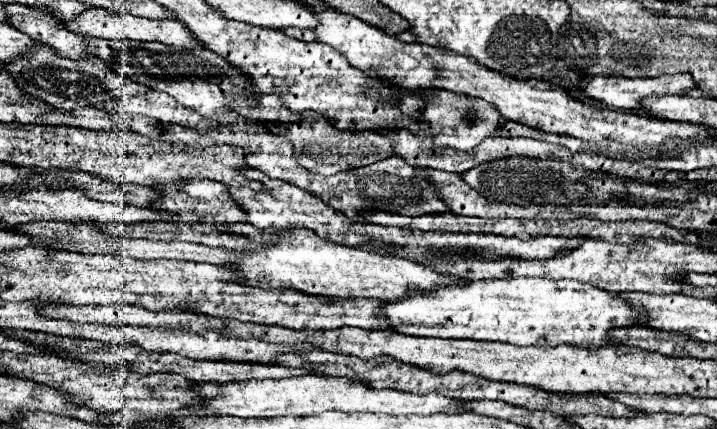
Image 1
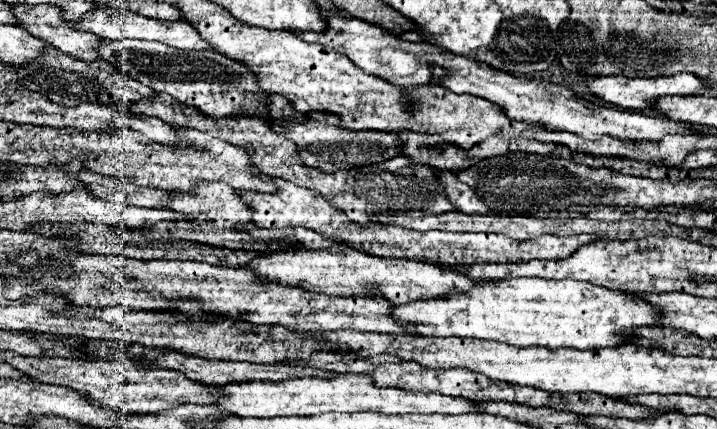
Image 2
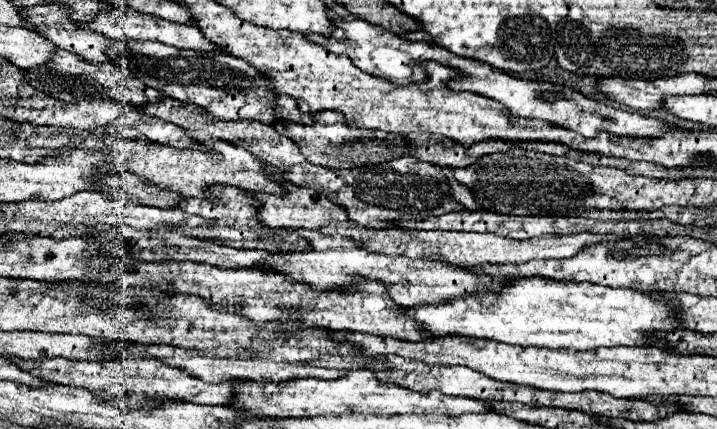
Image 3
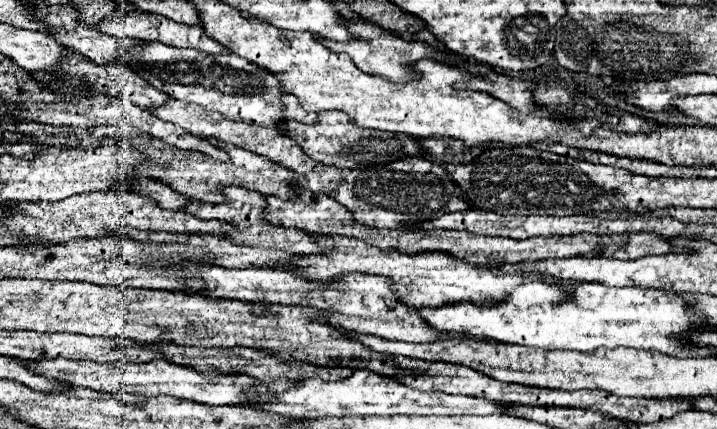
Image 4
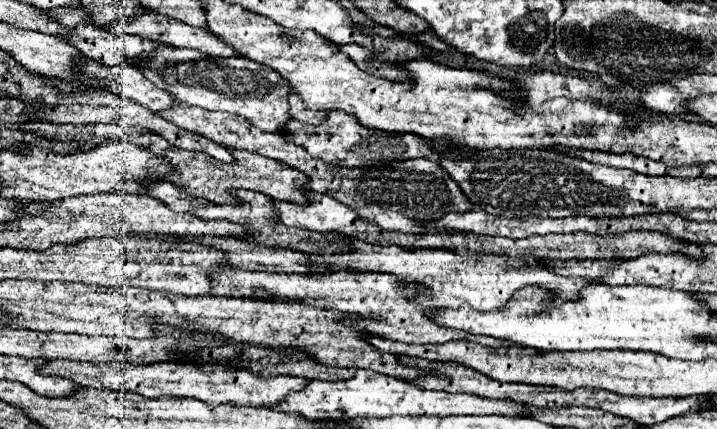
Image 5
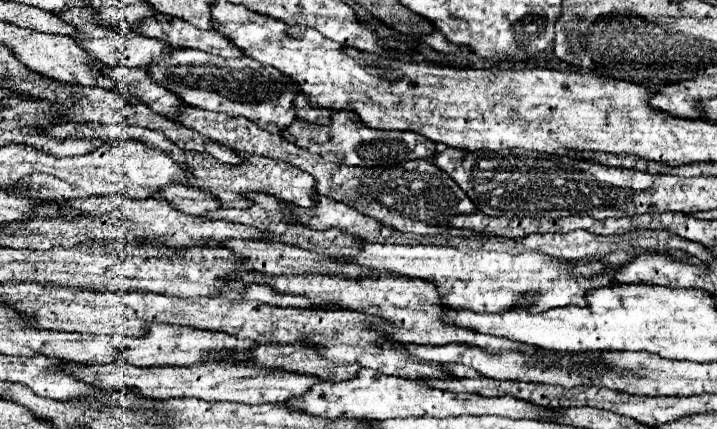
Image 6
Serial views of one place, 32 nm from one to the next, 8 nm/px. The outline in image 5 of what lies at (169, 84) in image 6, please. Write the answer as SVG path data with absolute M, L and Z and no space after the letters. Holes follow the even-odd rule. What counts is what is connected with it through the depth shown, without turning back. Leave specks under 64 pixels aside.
M164 46L160 48L160 56L152 56L152 60L148 60L148 64L144 64L140 70L158 88L172 92L172 96L176 96L180 102L242 116L266 132L278 132L290 120L288 98L292 88L288 82L276 70L264 64L256 64L244 56L218 58L200 50Z

